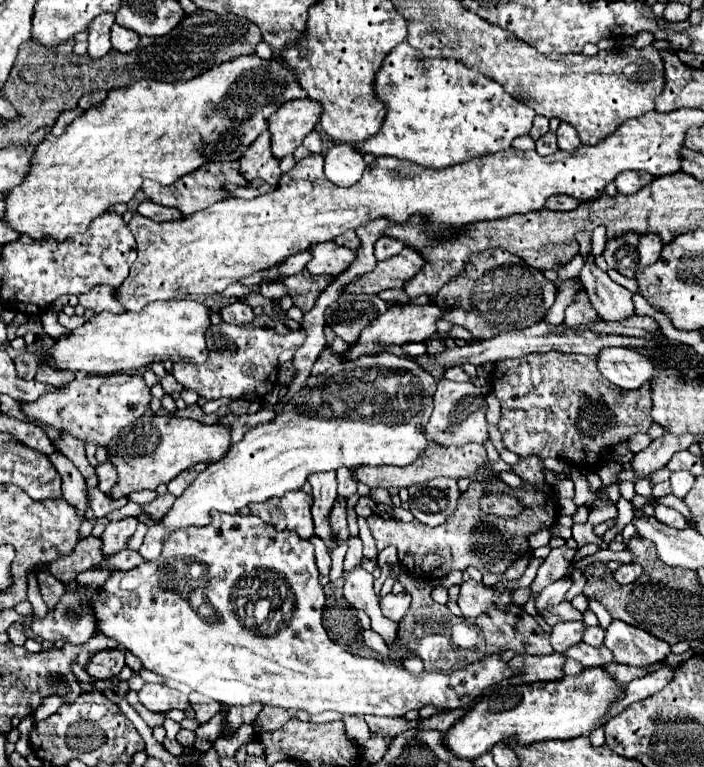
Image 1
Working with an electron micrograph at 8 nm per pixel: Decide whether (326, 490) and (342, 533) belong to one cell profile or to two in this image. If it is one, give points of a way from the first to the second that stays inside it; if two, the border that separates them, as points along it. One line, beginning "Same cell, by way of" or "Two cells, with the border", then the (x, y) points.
Two cells, with the border (338, 497), (330, 513), (330, 525), (334, 532), (334, 539), (336, 539), (336, 541), (338, 541), (338, 543), (340, 544)

